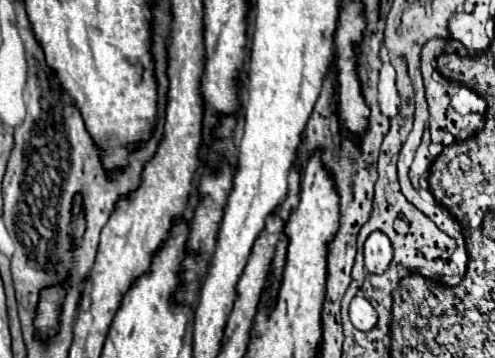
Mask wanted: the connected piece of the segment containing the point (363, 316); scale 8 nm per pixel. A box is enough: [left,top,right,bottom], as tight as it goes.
[349,296,377,332]

